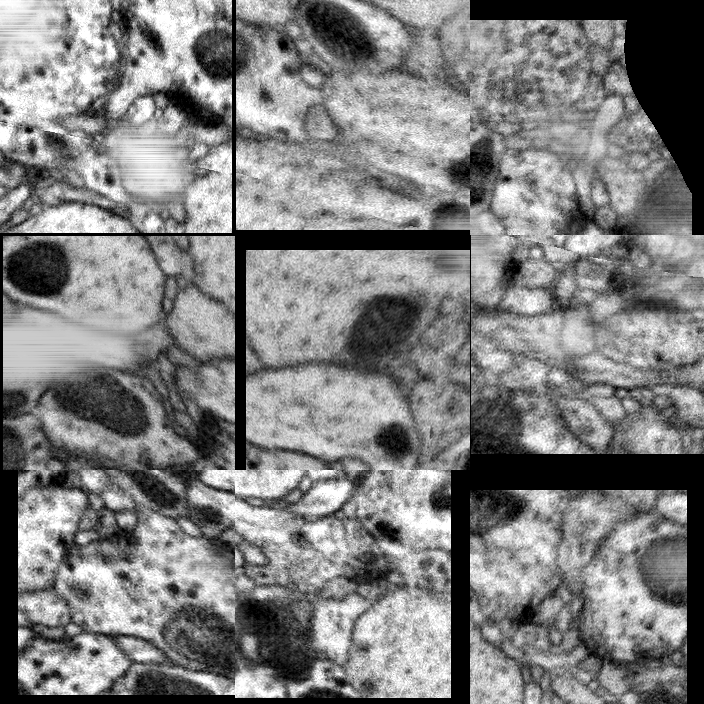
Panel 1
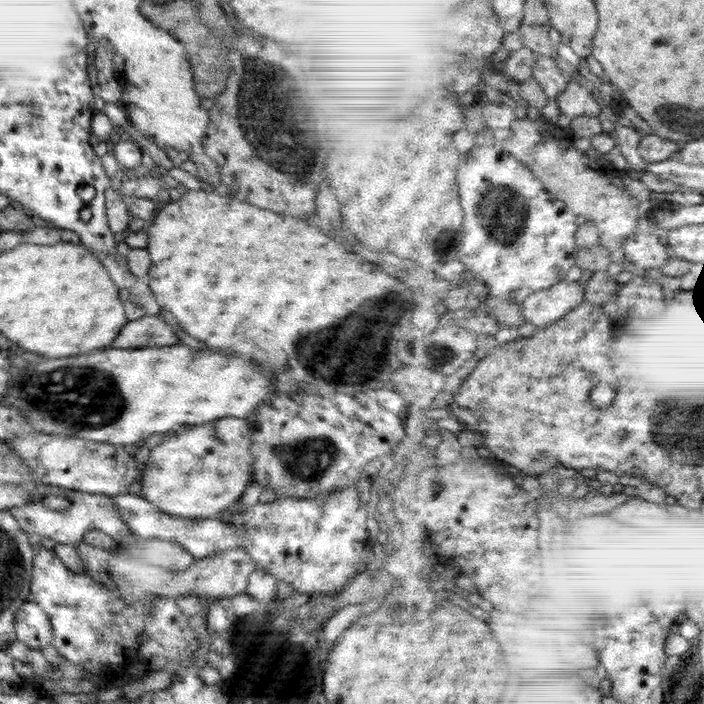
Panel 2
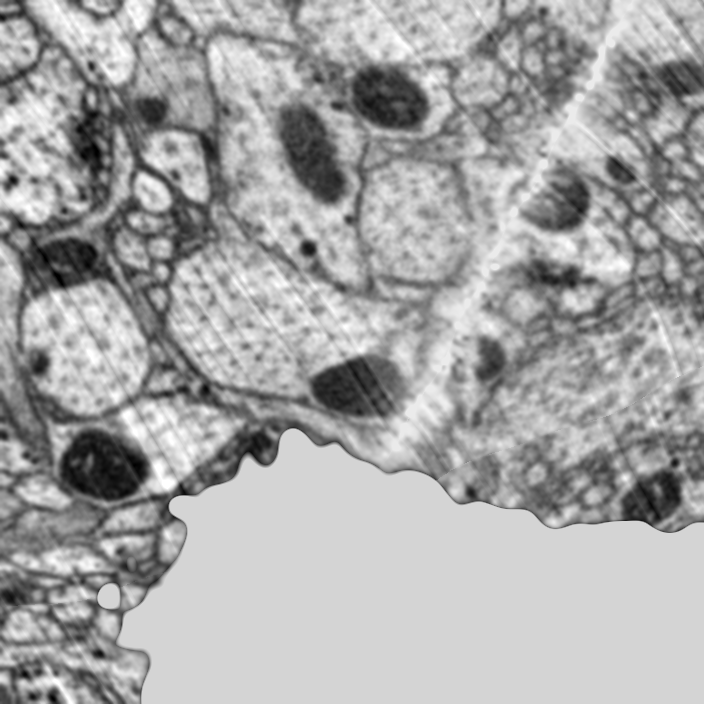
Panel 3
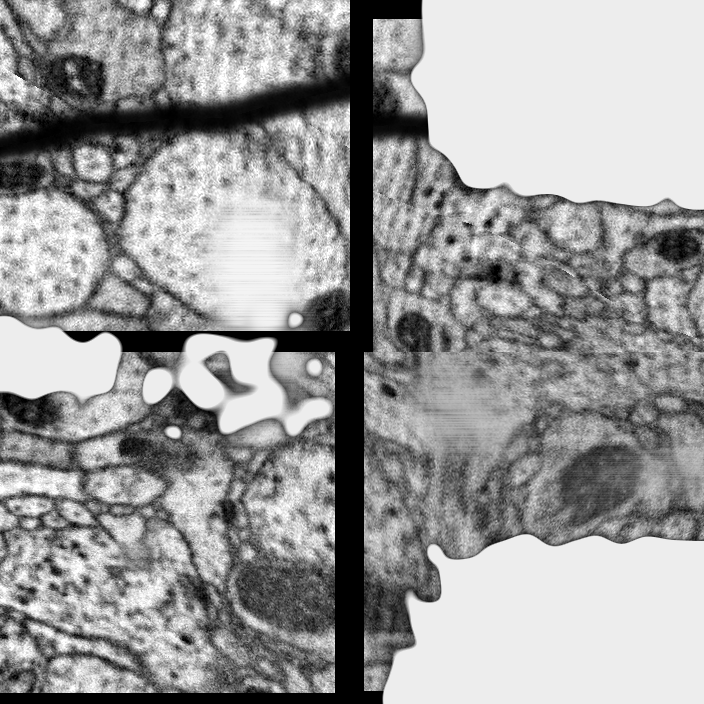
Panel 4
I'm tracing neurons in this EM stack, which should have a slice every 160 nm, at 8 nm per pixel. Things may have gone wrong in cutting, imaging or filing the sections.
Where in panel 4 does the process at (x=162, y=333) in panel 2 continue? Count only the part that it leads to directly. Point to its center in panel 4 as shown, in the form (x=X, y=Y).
(x=113, y=295)

